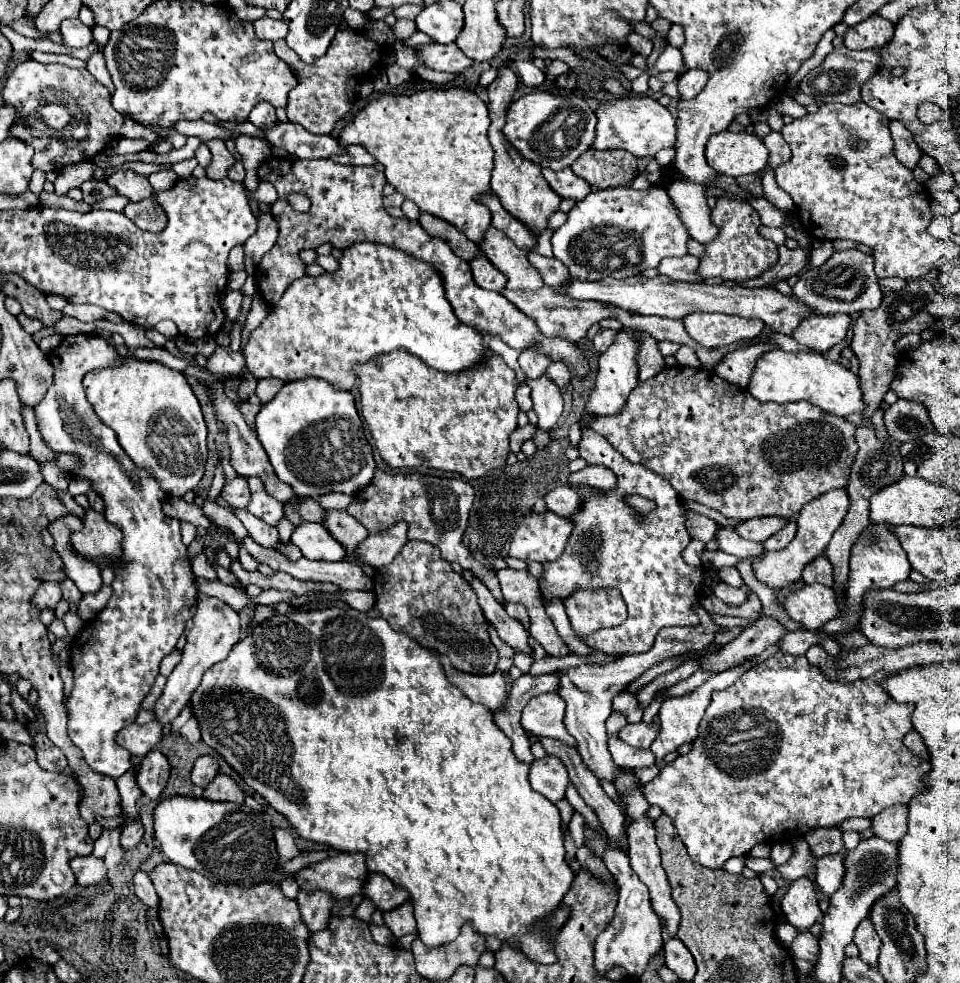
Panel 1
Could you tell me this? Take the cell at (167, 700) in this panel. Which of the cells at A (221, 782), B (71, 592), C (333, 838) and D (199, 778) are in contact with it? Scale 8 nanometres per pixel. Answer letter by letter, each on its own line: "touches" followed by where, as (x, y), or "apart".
A: apart
B: apart
C: touches (211, 667)
D: apart

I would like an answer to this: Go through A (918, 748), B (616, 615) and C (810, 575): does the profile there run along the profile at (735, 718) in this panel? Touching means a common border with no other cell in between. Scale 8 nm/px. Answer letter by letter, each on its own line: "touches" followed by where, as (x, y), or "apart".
A: touches (911, 750)
B: apart
C: apart

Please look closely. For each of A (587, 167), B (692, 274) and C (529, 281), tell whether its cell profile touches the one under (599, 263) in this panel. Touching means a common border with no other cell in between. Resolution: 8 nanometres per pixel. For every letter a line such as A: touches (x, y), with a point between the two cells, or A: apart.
A: touches (614, 186)
B: touches (671, 256)
C: apart

